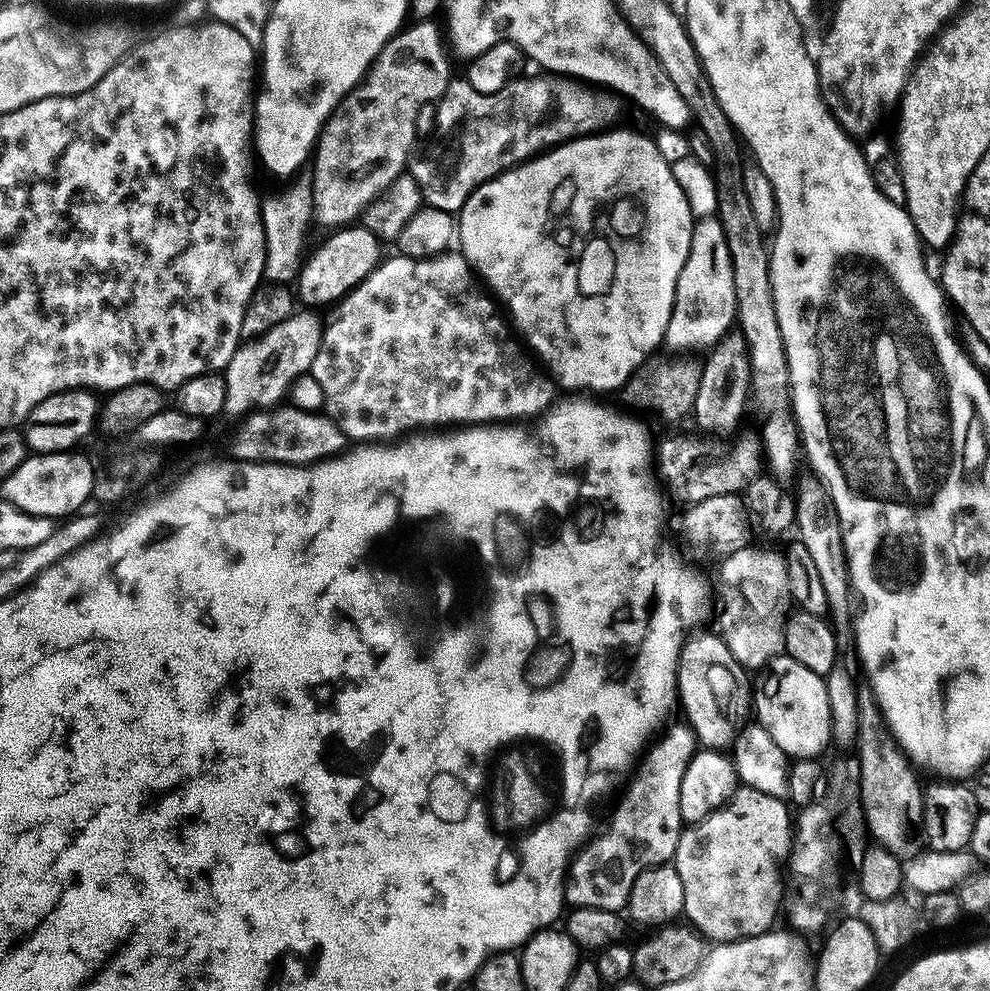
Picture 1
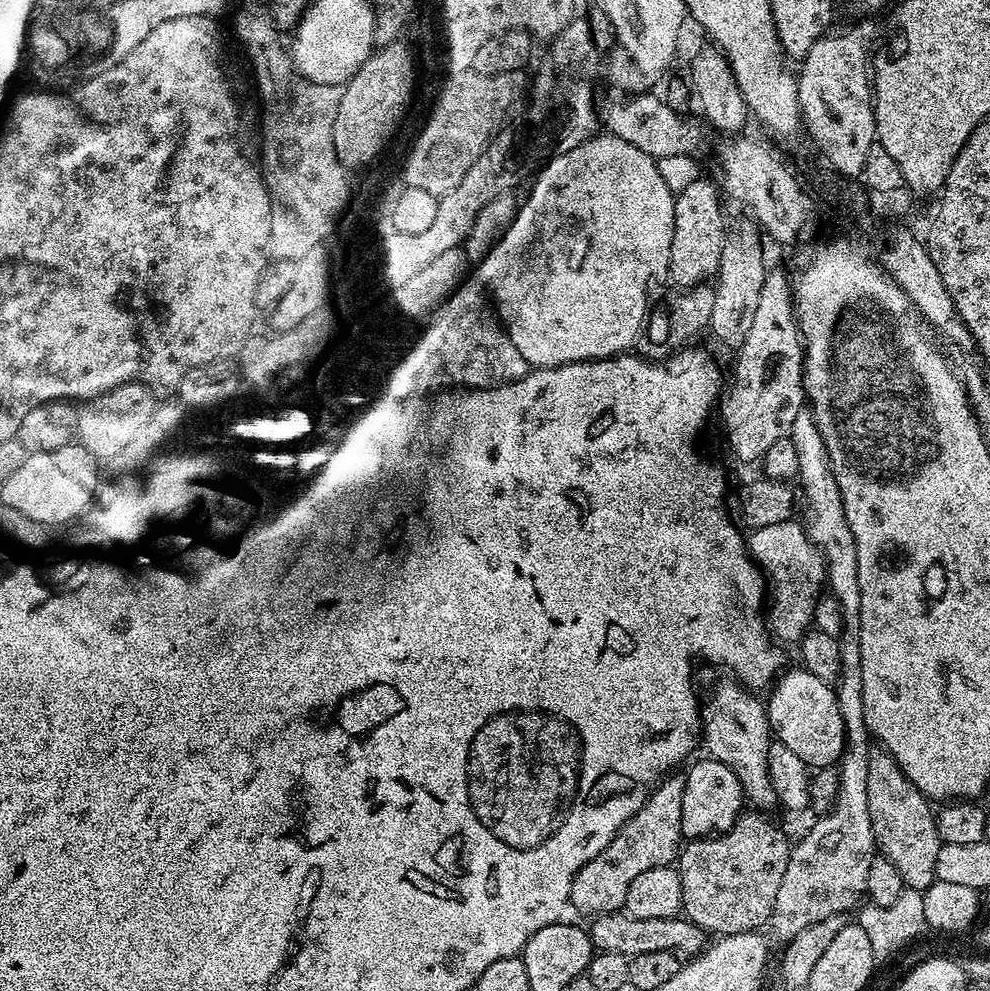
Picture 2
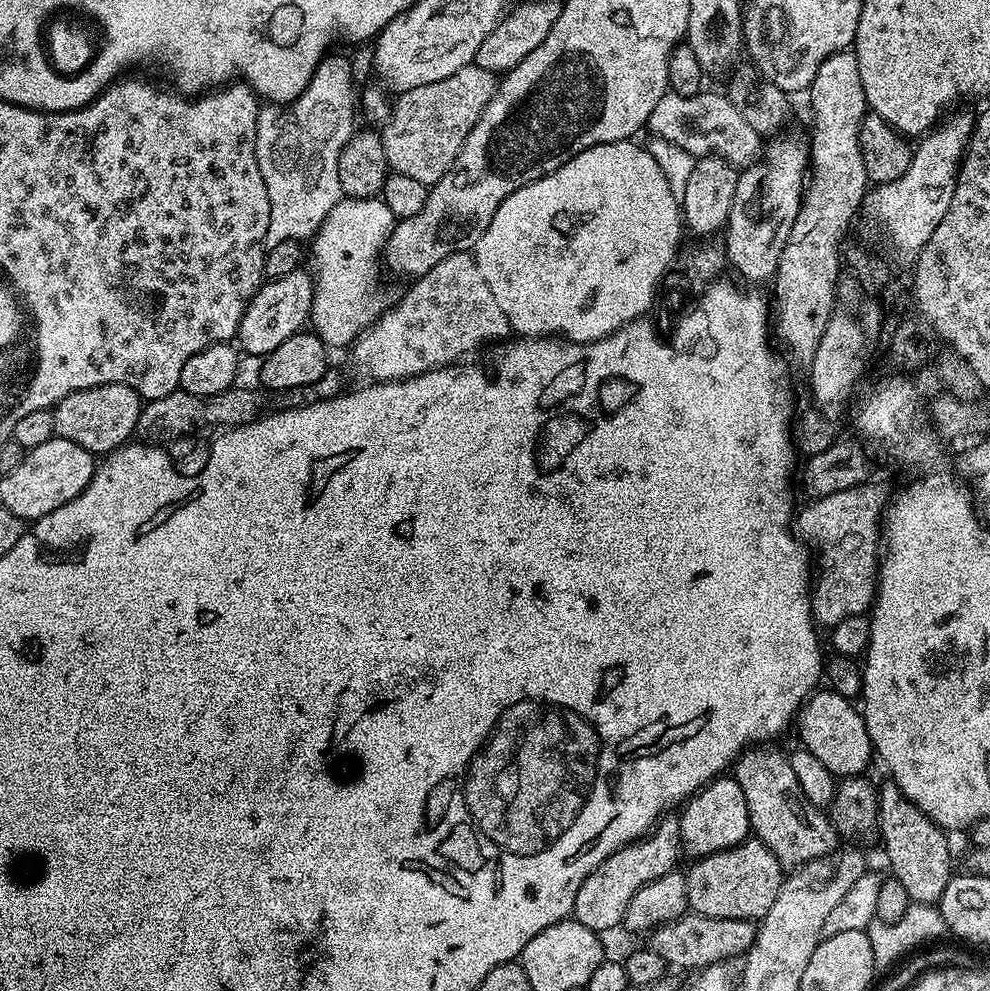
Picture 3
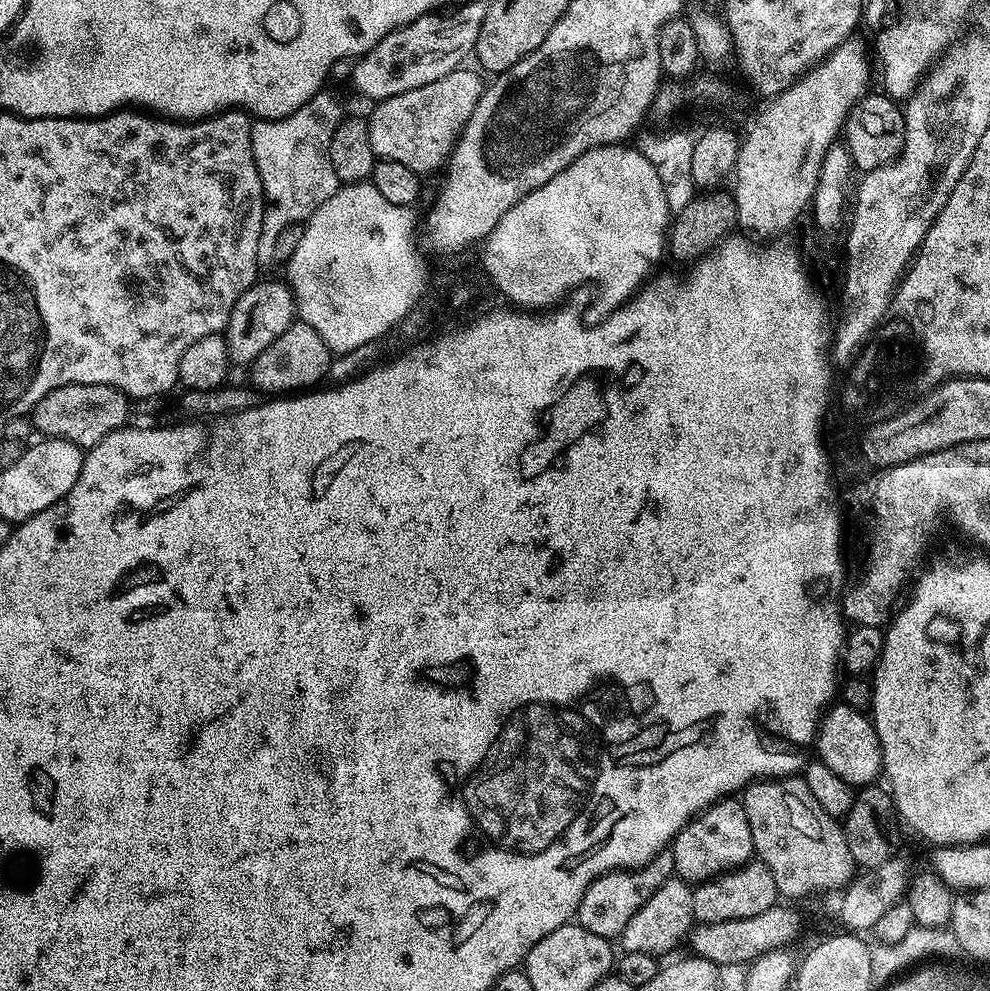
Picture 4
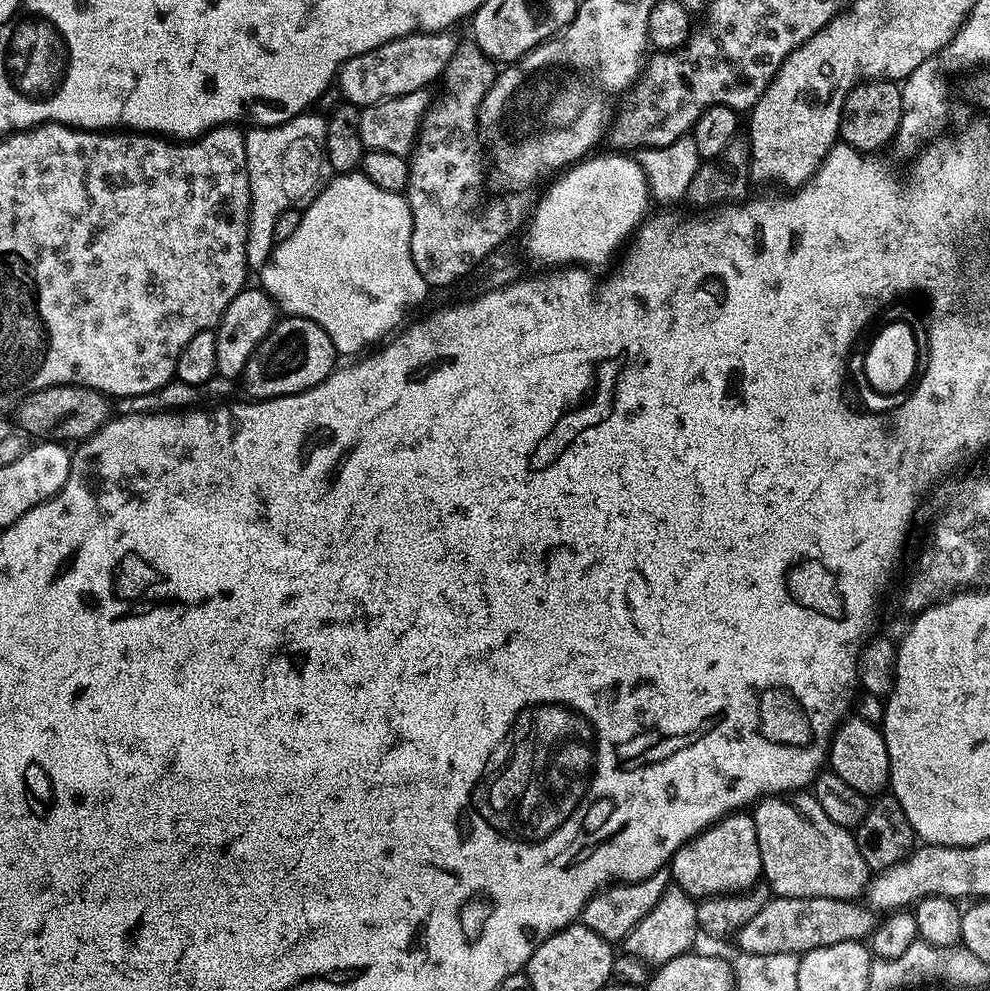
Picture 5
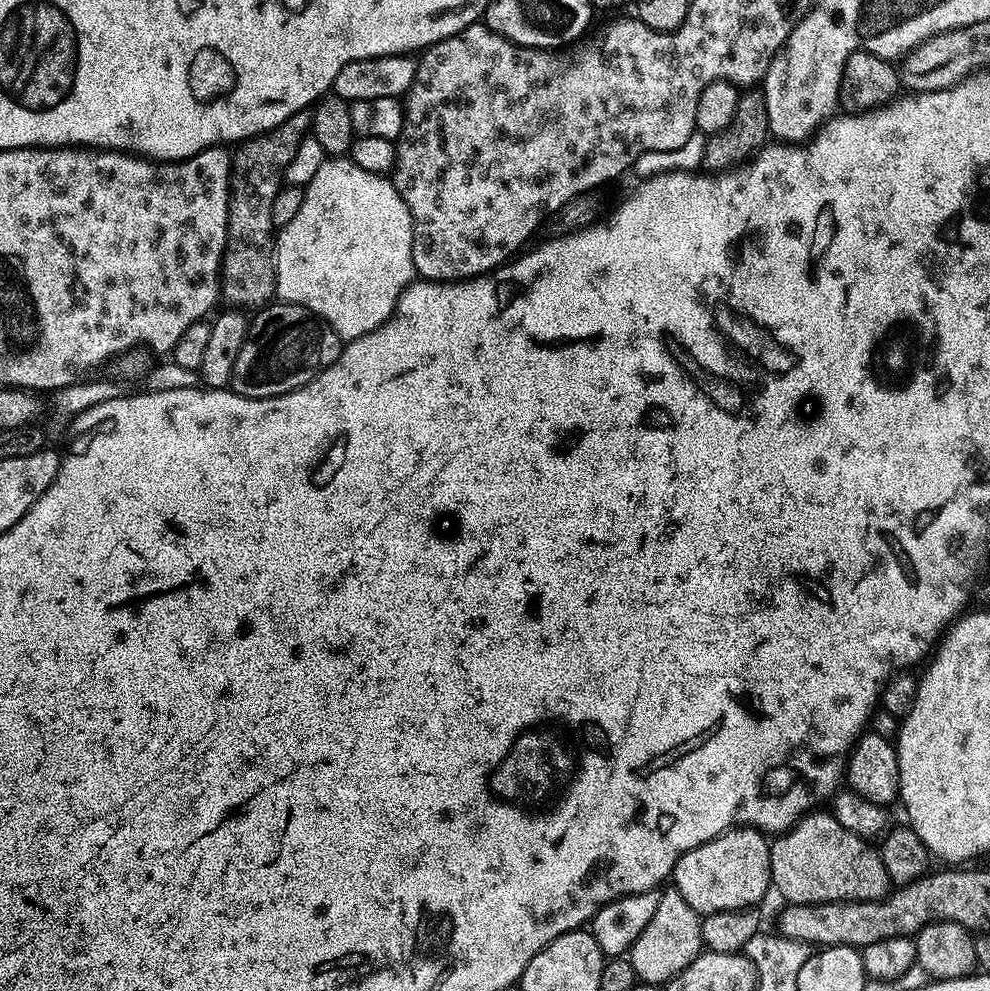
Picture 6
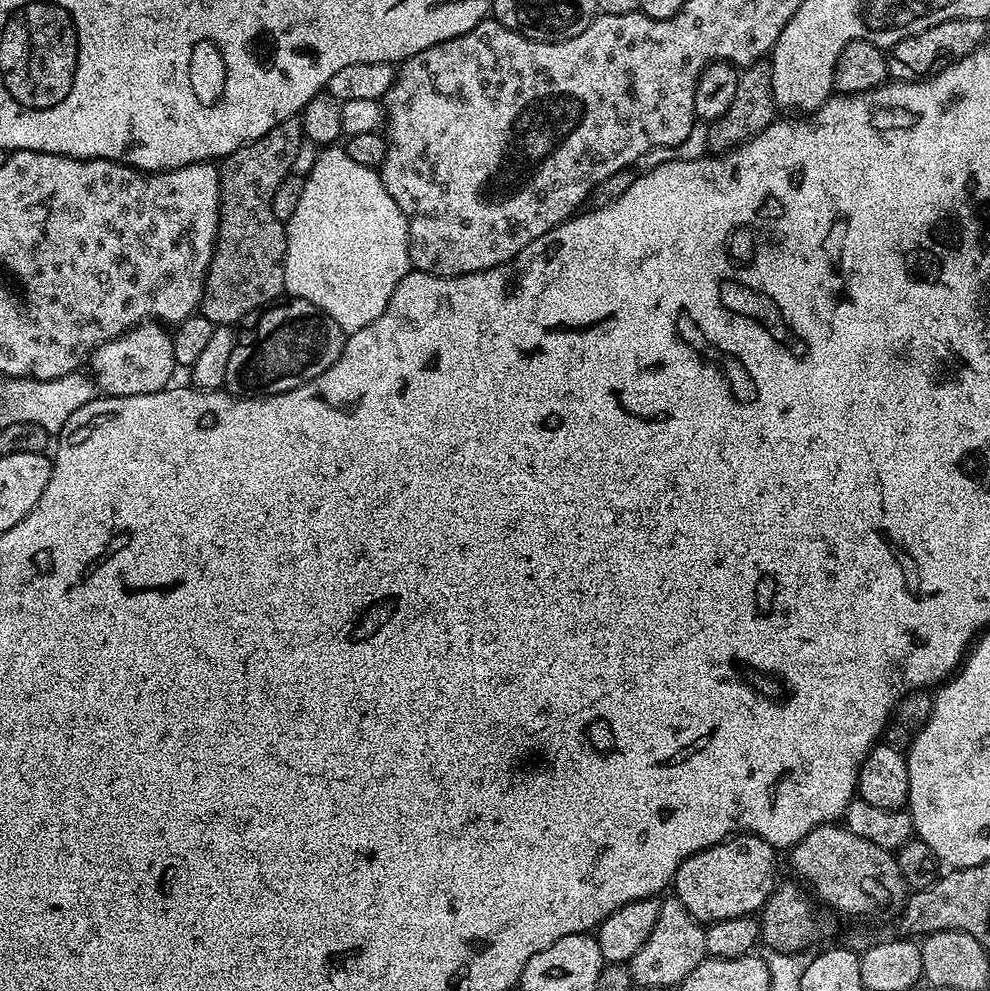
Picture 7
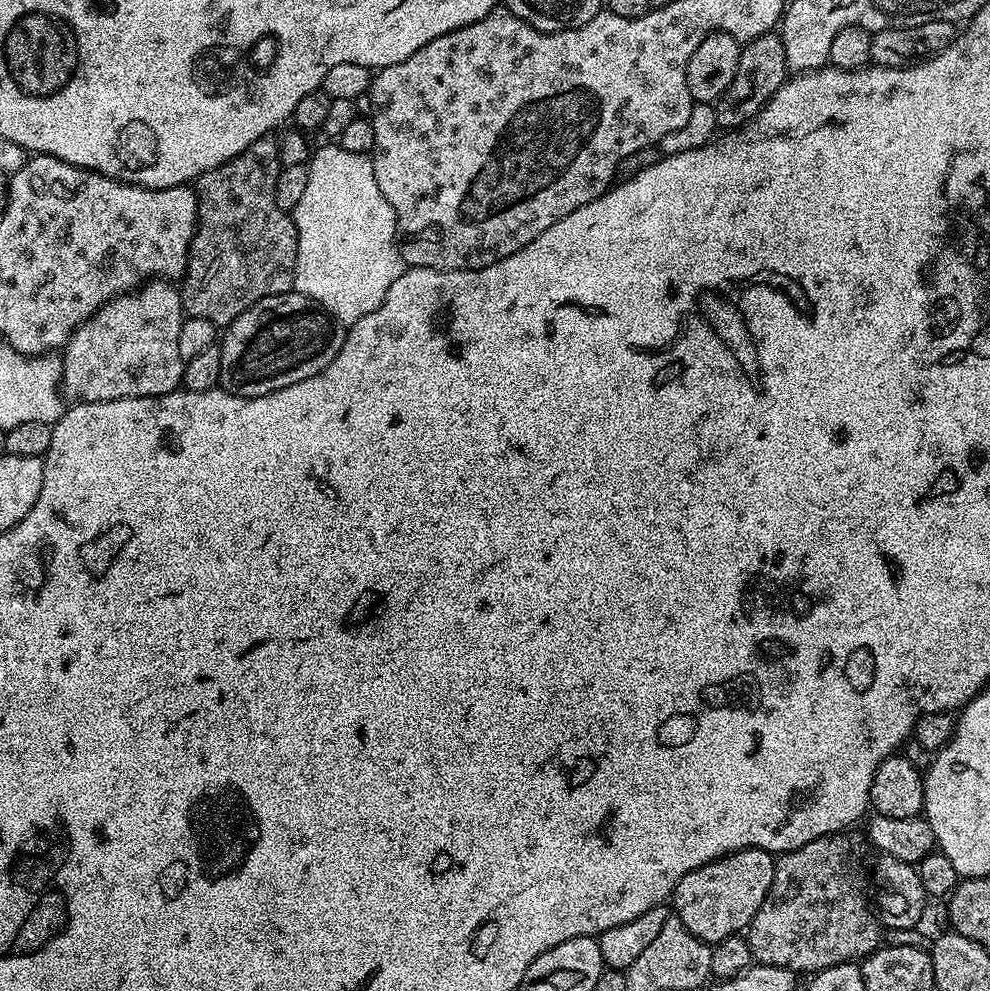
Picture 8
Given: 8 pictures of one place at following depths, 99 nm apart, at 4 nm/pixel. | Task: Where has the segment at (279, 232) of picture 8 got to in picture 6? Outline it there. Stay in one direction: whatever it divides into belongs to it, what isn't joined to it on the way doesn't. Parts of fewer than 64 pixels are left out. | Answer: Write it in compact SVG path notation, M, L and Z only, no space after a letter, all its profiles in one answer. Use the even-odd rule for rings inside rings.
M314 107L303 108L265 135L253 136L235 149L232 187L228 194L228 241L224 247L222 265L222 296L232 303L229 305L244 310L255 309L267 305L276 296L274 229L270 206L274 206L274 198L280 192L290 158L294 158L313 122Z

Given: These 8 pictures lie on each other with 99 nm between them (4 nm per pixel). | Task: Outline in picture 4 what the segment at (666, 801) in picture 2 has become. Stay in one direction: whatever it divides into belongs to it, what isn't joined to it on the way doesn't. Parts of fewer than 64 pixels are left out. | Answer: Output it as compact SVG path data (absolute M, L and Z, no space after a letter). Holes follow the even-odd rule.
M665 850L641 868L607 872L588 887L586 894L582 894L582 902L574 917L575 923L590 930L590 934L598 934L609 942L615 941L622 934L622 930L626 930L630 918L634 918L634 914L638 914L642 906L646 906L650 894L654 894L654 890L658 890L658 886L662 886L667 880L673 879L675 871L671 851Z

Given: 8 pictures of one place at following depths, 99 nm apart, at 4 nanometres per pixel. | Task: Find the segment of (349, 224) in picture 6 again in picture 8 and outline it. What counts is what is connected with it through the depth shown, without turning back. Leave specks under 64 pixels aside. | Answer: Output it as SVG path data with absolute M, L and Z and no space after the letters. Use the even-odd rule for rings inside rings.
M324 142L320 149L313 151L308 157L306 178L306 191L302 194L298 206L290 213L293 222L296 224L296 265L294 266L294 288L295 291L302 293L306 298L310 298L315 304L320 305L333 320L344 326L357 324L366 314L378 310L394 282L405 271L406 265L404 259L400 256L400 245L398 243L398 233L396 230L396 215L386 202L382 190L378 190L378 178L374 178L374 166L372 165L371 155L350 154L350 150L342 150L339 143Z

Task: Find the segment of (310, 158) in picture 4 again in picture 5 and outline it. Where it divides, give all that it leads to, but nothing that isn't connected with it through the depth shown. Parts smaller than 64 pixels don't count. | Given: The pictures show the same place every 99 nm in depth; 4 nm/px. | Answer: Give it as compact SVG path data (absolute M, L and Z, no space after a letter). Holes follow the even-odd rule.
M315 114L295 116L281 124L252 126L244 132L244 149L246 150L246 170L250 182L250 198L252 205L248 211L248 237L246 238L246 258L249 269L259 270L264 267L274 247L276 235L274 222L278 222L278 214L291 208L305 209L320 191L328 185L334 173L328 161L326 150L327 119Z

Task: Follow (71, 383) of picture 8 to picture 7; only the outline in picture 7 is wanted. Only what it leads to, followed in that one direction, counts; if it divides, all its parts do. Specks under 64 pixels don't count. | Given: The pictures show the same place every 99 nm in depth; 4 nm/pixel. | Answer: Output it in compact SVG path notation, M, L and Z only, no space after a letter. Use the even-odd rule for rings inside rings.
M163 323L136 324L128 332L100 344L90 357L90 375L99 391L106 396L133 396L161 392L173 383L172 371L178 365L174 358L172 333Z

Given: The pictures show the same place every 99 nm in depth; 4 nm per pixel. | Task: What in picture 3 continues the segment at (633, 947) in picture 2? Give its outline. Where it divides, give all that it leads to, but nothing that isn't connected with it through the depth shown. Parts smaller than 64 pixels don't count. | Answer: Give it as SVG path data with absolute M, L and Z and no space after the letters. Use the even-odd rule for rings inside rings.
M695 914L679 916L668 924L652 929L646 940L646 947L662 958L673 969L696 968L703 970L712 964L732 962L735 956L743 957L749 952L756 938L757 925L751 920L738 918L706 918Z

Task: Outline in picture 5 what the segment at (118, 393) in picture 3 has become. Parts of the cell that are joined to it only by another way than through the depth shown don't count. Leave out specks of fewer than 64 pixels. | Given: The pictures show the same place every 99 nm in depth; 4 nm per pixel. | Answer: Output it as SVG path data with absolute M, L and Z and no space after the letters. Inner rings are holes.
M55 384L25 396L15 409L14 420L19 431L40 442L83 442L108 423L108 403L109 397L93 388L84 388L81 384Z

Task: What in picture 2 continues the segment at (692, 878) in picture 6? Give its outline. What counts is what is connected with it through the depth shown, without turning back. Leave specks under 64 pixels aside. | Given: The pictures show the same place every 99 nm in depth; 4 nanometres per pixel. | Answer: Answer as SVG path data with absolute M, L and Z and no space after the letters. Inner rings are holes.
M703 758L684 776L682 794L682 830L681 837L698 840L710 836L719 836L728 832L736 824L741 812L745 811L744 788L738 782L734 770L722 762Z

